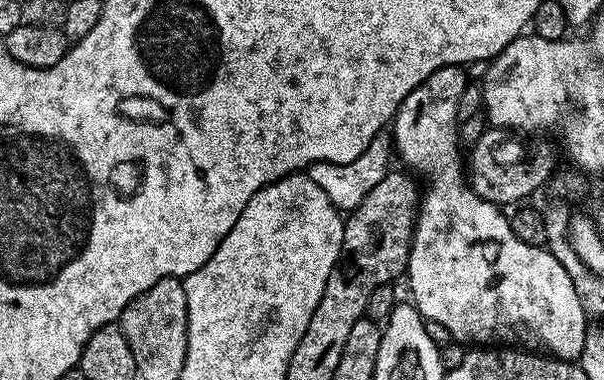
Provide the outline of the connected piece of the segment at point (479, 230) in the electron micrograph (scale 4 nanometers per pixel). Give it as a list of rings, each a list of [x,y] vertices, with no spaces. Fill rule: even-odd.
[[[459,66],[439,68],[439,72],[435,72],[432,78],[425,80],[419,88],[415,88],[415,92],[411,92],[405,97],[403,104],[397,109],[397,114],[391,123],[392,145],[395,147],[396,157],[401,157],[402,163],[400,162],[400,165],[408,168],[417,176],[429,174],[429,187],[426,190],[424,187],[423,197],[419,202],[417,221],[413,232],[413,243],[409,253],[407,279],[409,278],[409,290],[413,293],[411,301],[426,322],[443,324],[443,328],[447,328],[447,332],[451,332],[454,342],[462,344],[513,344],[516,343],[513,341],[517,337],[521,337],[526,342],[522,342],[526,347],[536,348],[538,351],[554,358],[562,360],[580,359],[587,333],[587,327],[585,327],[587,315],[583,304],[579,304],[579,295],[575,293],[575,284],[571,284],[571,276],[567,276],[567,268],[563,268],[563,264],[559,264],[559,260],[555,260],[555,256],[551,256],[551,252],[546,250],[544,246],[532,247],[531,244],[525,244],[523,240],[515,236],[509,223],[509,218],[505,214],[504,216],[501,215],[503,214],[502,207],[481,199],[472,190],[467,181],[467,174],[463,169],[463,154],[461,158],[461,150],[457,147],[457,142],[459,143],[459,125],[456,120],[456,108],[458,107],[459,98],[463,95],[467,85],[465,73],[466,71]]]

